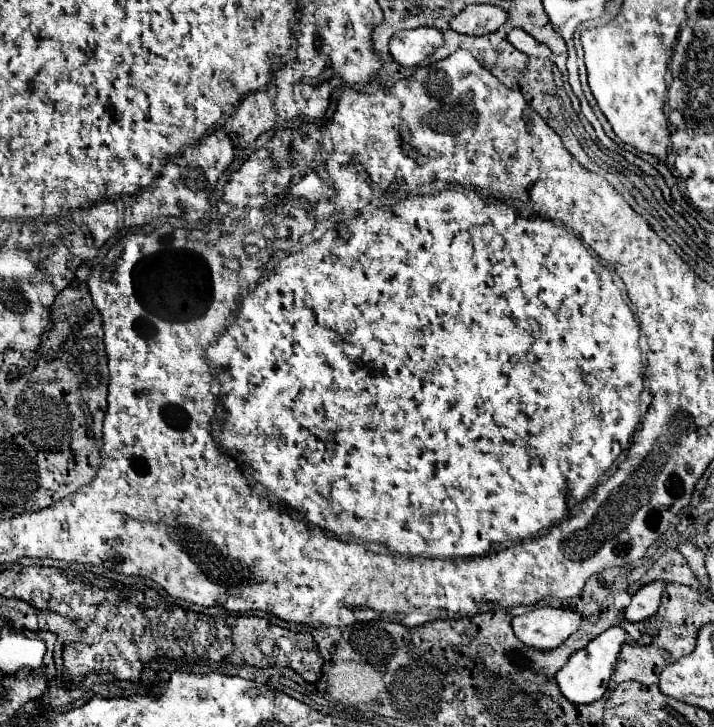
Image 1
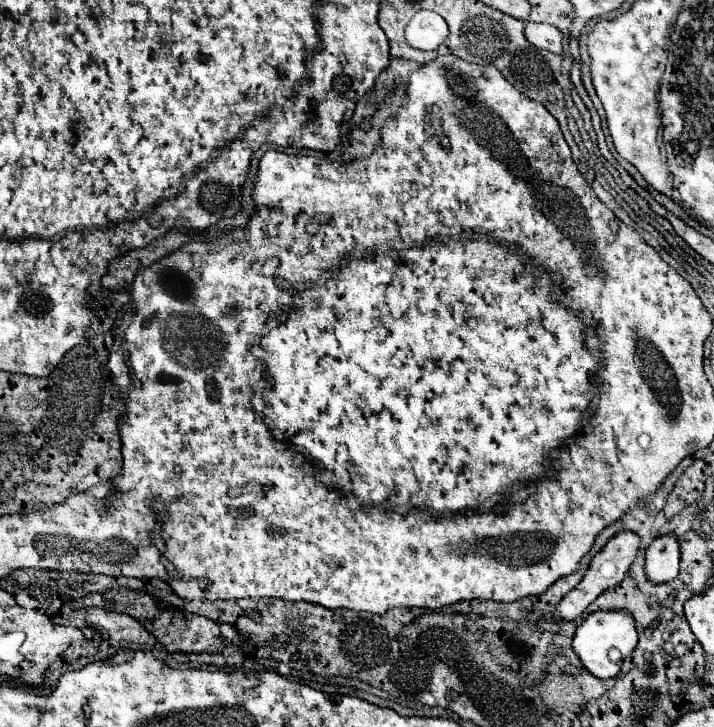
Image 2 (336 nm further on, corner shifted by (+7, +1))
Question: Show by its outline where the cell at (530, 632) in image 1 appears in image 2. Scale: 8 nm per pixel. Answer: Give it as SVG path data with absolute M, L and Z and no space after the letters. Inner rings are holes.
M621 532L621 534L617 534L615 538L611 538L611 540L605 544L605 548L593 556L593 560L591 560L591 564L589 564L589 570L585 572L583 580L581 580L569 594L565 594L565 596L561 598L561 602L557 604L557 608L555 608L555 612L553 612L555 620L579 620L579 618L583 616L585 608L587 608L591 602L595 602L607 588L617 586L617 584L623 580L625 572L629 570L631 562L633 562L635 556L637 556L637 550L639 550L639 536L633 534L633 532Z

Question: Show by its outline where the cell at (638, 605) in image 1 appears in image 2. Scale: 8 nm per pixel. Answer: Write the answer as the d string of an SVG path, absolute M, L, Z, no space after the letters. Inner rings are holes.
M661 536L651 542L645 554L645 574L651 584L671 582L679 574L679 544L675 536Z

